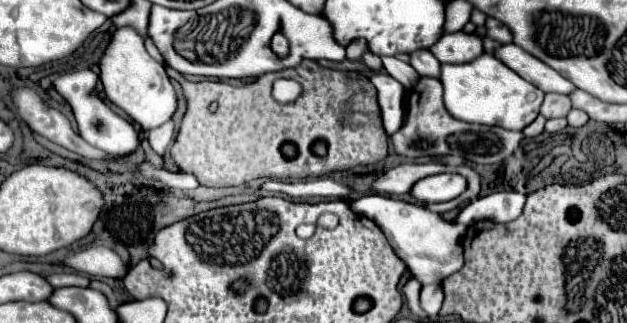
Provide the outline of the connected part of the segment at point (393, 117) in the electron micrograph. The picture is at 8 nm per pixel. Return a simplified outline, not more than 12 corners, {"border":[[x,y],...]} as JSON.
{"border":[[374,73],[384,131],[402,127],[404,87],[388,73]]}

